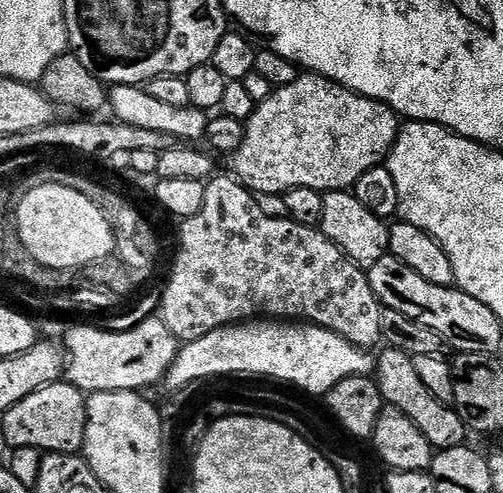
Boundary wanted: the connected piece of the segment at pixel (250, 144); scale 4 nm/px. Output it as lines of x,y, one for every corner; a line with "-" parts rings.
301,74
298,75
295,82
291,82
291,86
283,86
282,88
274,90
267,98
267,102
257,105
257,109
253,111
251,118
245,125
245,137
239,146
239,150
231,153
231,160
233,160
233,169
231,169
231,172
246,188
257,194
275,194
276,196
280,196
299,186
307,186
311,190
319,190
322,194
349,190
352,189
354,184
359,182
359,178
363,178
363,174
367,174
367,170
382,167
388,161
389,151
393,149
393,144
397,140
398,131
399,117
397,113
390,110
383,102
361,96
358,92
353,92
350,88
345,88
325,76

